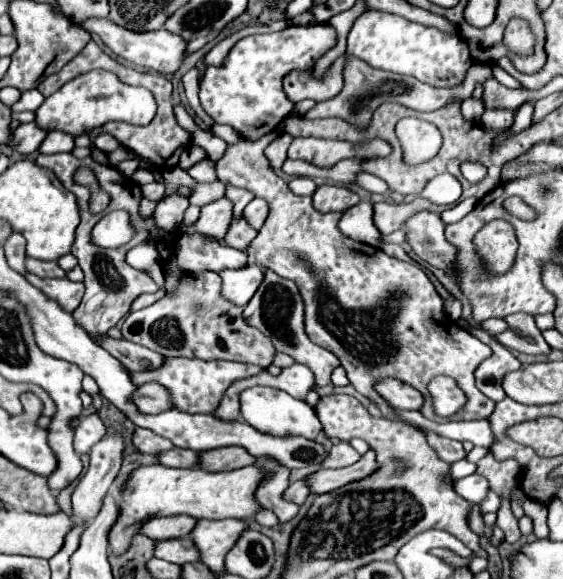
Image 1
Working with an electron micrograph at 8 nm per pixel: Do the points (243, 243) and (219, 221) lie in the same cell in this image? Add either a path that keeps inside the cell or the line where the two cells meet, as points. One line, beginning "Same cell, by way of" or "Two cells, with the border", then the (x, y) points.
Two cells, with the border (224, 241), (226, 233), (229, 231), (230, 228), (230, 221), (232, 221), (234, 217)

